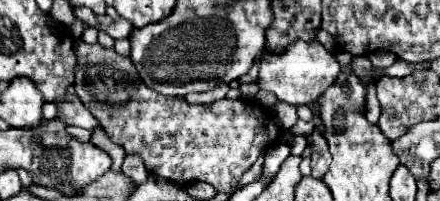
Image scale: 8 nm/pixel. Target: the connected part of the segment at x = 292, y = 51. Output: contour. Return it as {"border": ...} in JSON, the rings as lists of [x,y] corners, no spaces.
{"border":[[[318,40],[312,42],[292,42],[288,50],[280,54],[262,54],[258,62],[260,74],[258,74],[258,88],[266,92],[274,92],[278,100],[300,106],[300,104],[312,104],[332,82],[336,82],[340,74],[340,64],[334,54],[330,54]]]}

